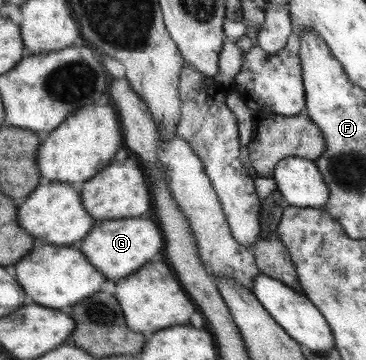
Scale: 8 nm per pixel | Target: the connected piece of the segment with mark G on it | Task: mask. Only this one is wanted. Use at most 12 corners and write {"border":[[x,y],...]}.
{"border":[[97,222],[79,250],[116,282],[164,245],[158,222]]}

